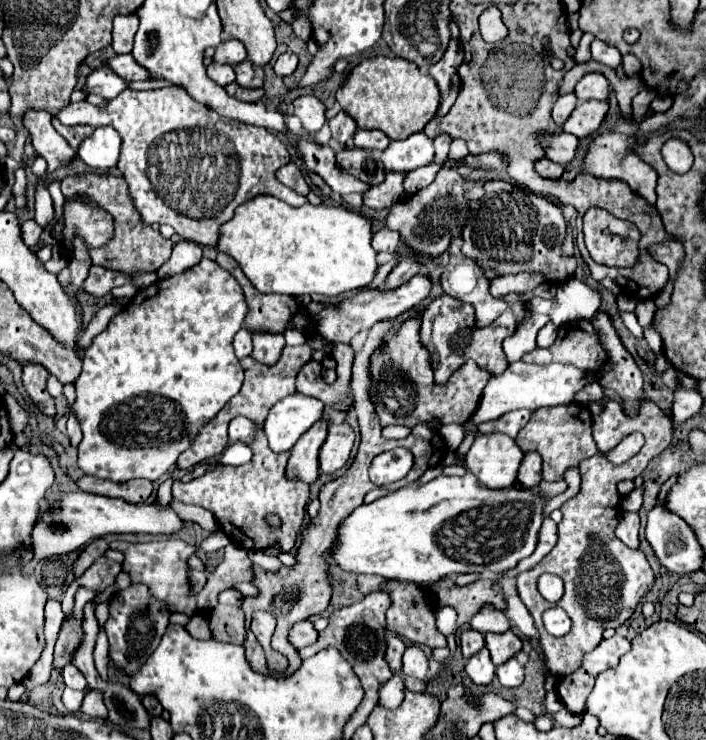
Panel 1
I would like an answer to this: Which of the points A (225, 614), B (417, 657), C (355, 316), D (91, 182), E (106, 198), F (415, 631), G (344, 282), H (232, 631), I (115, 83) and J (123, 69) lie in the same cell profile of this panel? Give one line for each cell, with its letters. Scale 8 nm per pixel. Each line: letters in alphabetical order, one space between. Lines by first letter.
A H
B
C
D E
F
G
I
J

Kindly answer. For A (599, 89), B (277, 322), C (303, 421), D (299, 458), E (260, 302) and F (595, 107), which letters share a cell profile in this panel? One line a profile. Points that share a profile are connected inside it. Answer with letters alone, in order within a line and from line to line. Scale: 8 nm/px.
A
B E
C
D
F

